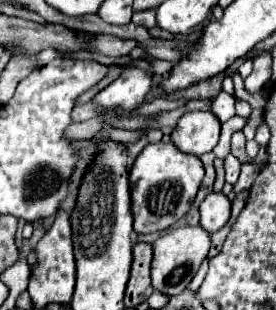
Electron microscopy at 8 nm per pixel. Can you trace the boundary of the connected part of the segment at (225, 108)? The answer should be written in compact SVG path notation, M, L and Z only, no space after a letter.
M221 91L215 99L213 99L213 105L211 105L211 111L219 117L219 121L227 121L235 115L235 97Z

